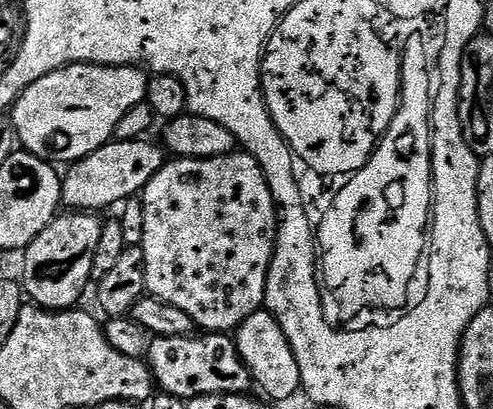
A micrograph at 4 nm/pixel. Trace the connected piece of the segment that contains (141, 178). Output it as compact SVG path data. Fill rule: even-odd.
M150 139L136 141L109 141L99 151L87 155L81 161L68 166L61 183L61 200L73 211L101 211L112 205L120 206L130 198L136 198L145 190L147 183L161 170L167 153L160 144Z

